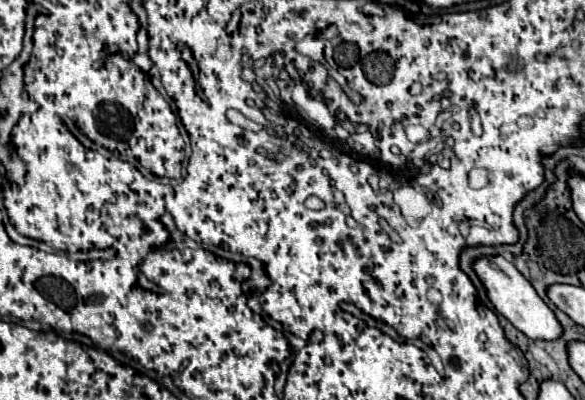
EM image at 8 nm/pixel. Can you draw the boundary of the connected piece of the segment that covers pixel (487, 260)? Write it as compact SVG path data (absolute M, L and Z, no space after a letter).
M501 255L479 257L473 263L473 271L477 273L479 281L483 283L485 293L487 293L489 301L493 303L493 307L497 309L497 313L503 315L519 331L523 331L531 341L537 341L537 339L551 341L551 339L557 339L563 333L563 327L555 319L553 311L543 303L543 299L535 293L531 283L515 269L515 265L511 261L507 261Z

